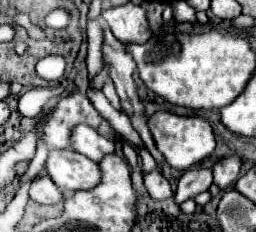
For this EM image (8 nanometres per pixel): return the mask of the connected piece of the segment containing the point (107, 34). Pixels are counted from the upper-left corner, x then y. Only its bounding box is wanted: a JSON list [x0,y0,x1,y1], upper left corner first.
[102,27,164,167]

